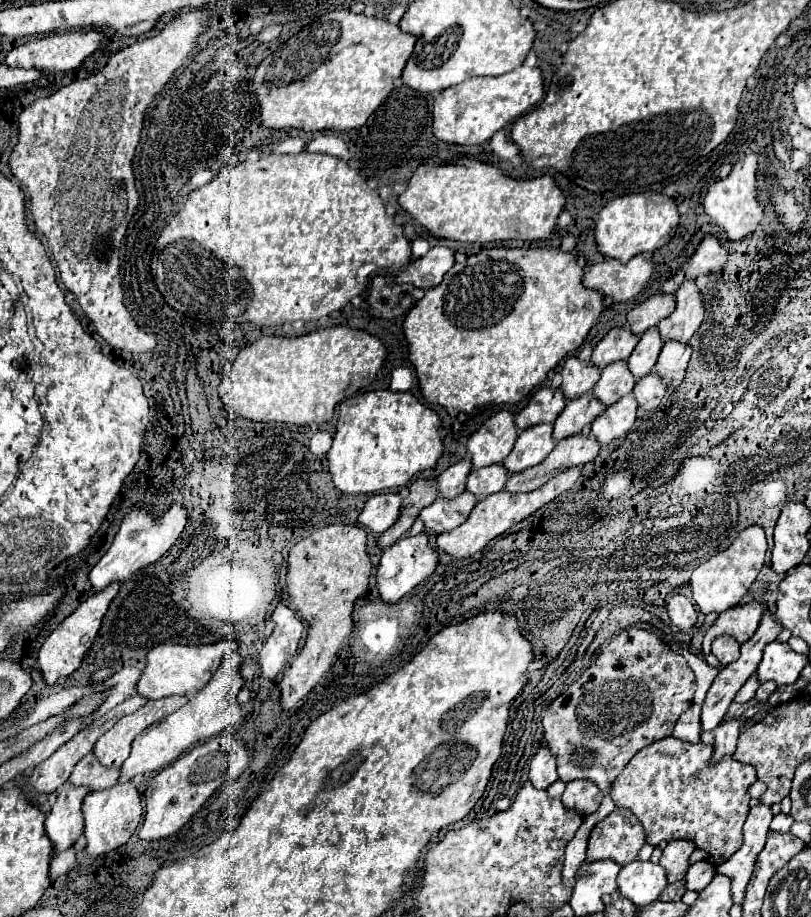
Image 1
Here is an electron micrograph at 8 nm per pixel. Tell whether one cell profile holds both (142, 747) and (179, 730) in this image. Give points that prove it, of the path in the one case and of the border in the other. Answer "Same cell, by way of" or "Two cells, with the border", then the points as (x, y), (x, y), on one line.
Same cell, by way of (161, 736)

